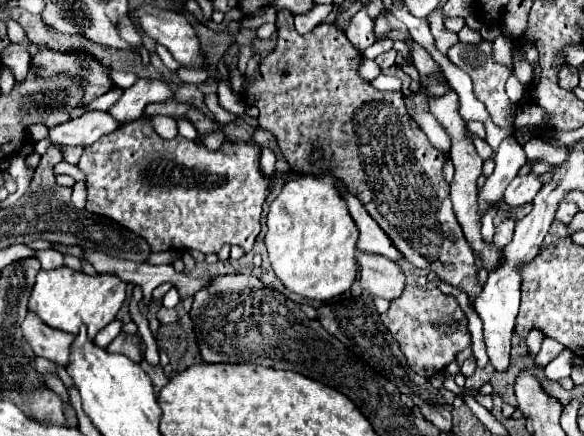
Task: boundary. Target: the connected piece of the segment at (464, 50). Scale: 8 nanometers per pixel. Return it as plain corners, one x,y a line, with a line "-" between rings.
485,41
485,43
479,43
479,45
467,45
467,43
457,43
449,49
449,59
459,67
463,69
471,81
473,81
473,91
475,91
475,97
487,107
489,115
493,117
493,123
499,125
499,127
509,127
513,125
515,121
515,105
509,101
507,93
505,93
505,81
509,77
509,69
503,67
503,65
497,65
491,61
491,41

